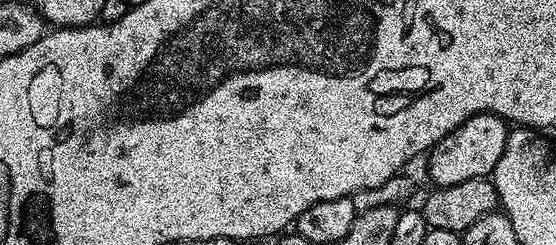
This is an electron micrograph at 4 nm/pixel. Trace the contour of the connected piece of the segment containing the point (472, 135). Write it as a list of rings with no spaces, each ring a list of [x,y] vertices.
[[[488,111],[482,115],[472,115],[463,125],[459,125],[447,137],[429,148],[429,179],[437,187],[459,185],[459,181],[484,179],[492,176],[495,165],[499,165],[499,157],[503,157],[503,149],[507,145],[510,124],[500,115]]]

